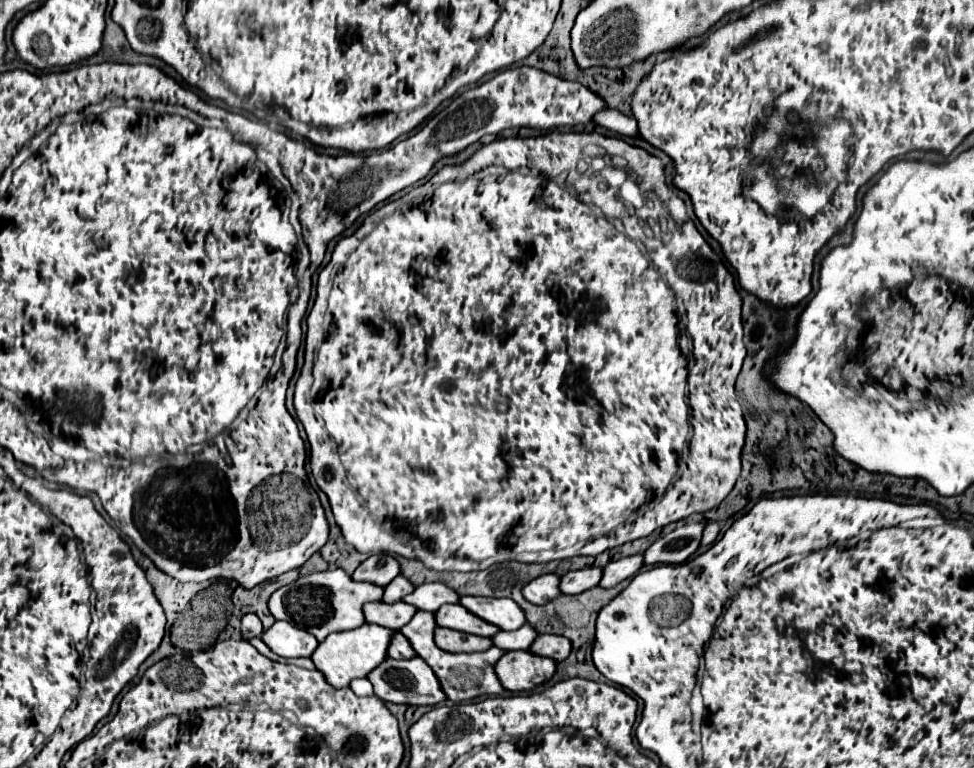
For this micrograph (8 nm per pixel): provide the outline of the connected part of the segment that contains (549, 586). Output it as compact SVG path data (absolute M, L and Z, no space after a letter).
M541 575L541 577L533 579L531 583L527 583L521 593L529 603L545 605L545 603L553 601L559 595L557 581L559 581L557 575Z

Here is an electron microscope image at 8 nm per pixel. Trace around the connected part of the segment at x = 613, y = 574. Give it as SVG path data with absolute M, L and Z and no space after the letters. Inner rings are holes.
M633 555L633 557L623 557L619 561L611 561L605 569L603 569L603 577L599 581L599 587L609 589L615 587L617 583L637 575L637 571L643 569L643 555Z

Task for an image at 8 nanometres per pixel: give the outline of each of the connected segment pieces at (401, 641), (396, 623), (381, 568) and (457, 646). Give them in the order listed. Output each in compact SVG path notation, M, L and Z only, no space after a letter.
M393 633L387 655L393 659L411 659L411 657L415 657L415 651L413 651L413 647L409 647L409 641L405 639L405 635Z
M377 601L377 603L365 603L363 615L365 615L365 623L373 623L373 625L399 631L415 615L415 609L403 601L397 601L391 605Z
M371 555L365 559L355 573L351 575L355 581L367 581L379 587L385 587L393 577L399 575L399 563L391 555Z
M435 627L435 643L439 649L449 651L449 653L475 653L475 651L485 651L493 643L487 637L477 637L477 635L465 635L461 631L453 629L441 629Z

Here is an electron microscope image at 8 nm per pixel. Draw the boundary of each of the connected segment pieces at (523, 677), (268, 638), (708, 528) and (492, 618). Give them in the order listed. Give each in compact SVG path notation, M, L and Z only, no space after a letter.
M507 651L495 665L497 679L501 681L501 687L507 691L531 691L533 677L551 679L555 673L557 663L551 659L533 655L529 651Z
M275 621L267 631L261 635L263 643L277 655L285 659L295 657L311 657L319 641L309 635L307 631L301 631L285 621Z
M709 522L706 524L702 534L700 546L707 546L715 542L720 531L720 527L717 522Z
M461 597L459 605L473 611L479 619L499 627L501 631L515 631L525 623L521 607L511 603L511 599L485 599L485 597Z

